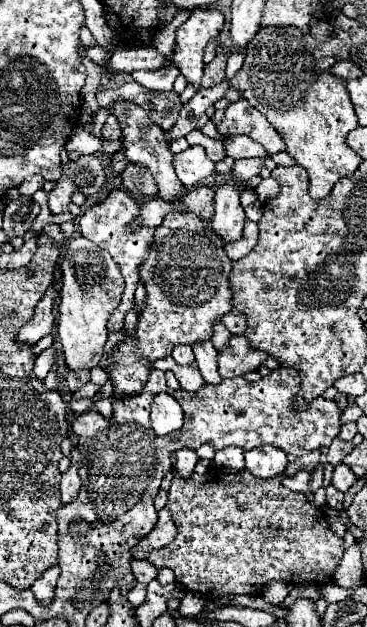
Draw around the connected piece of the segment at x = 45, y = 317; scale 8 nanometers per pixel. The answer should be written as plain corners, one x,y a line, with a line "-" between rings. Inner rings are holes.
52,284
52,286
44,292
44,298
38,302
32,320
22,326
22,330
20,330
18,338
16,338
18,344
34,344
34,342
38,342
42,336
50,334
52,324
54,324
54,314
52,314
54,302
56,302
56,288
54,288
54,284

